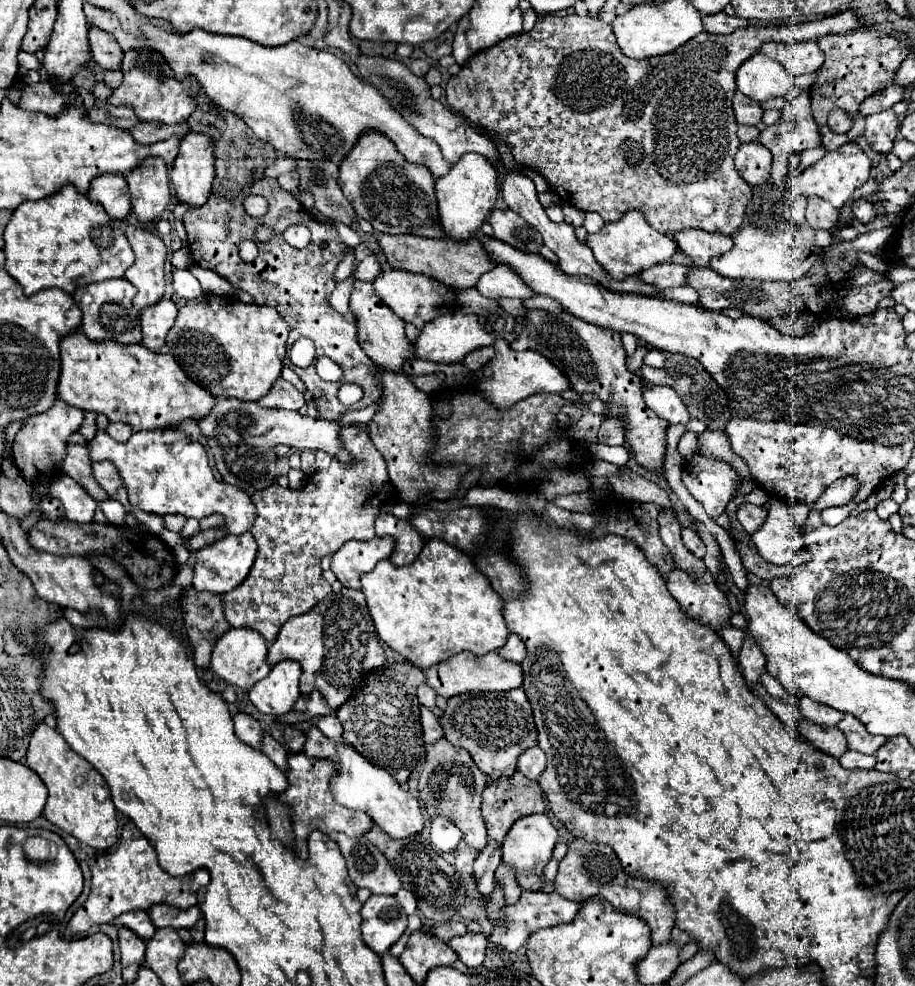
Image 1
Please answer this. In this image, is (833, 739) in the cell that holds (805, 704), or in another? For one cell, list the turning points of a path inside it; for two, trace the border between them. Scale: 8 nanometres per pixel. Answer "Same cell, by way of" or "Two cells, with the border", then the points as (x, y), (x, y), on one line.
Two cells, with the border (804, 718), (808, 719), (809, 721), (812, 721), (813, 723), (837, 726)

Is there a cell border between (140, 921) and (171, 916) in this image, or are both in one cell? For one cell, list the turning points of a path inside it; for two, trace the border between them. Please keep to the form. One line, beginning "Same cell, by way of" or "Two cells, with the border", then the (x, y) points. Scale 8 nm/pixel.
Two cells, with the border (148, 911), (149, 915), (151, 916), (153, 925), (155, 925), (156, 929)

